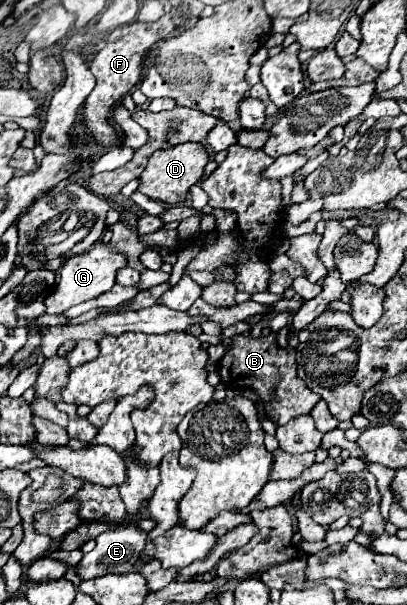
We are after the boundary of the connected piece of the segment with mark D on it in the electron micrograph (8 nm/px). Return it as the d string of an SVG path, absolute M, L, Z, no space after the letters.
M182 143L182 145L170 147L170 149L154 151L148 159L144 173L138 177L138 181L140 181L138 191L144 193L146 197L150 197L154 201L162 201L166 205L182 203L186 199L186 193L190 191L190 187L196 185L200 181L200 177L204 175L204 167L208 161L210 161L210 155L202 143Z

